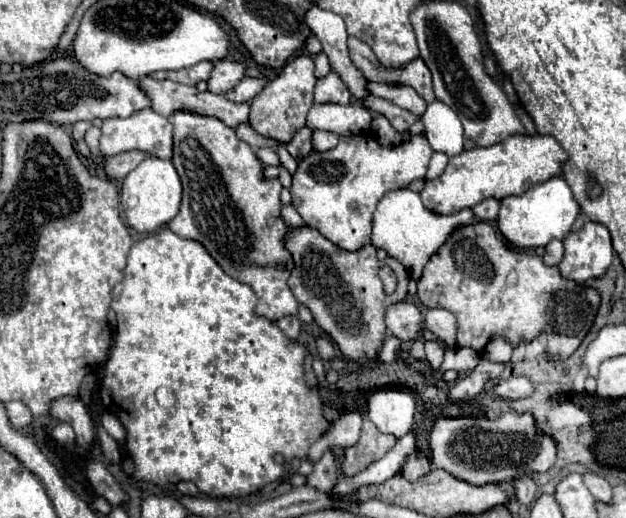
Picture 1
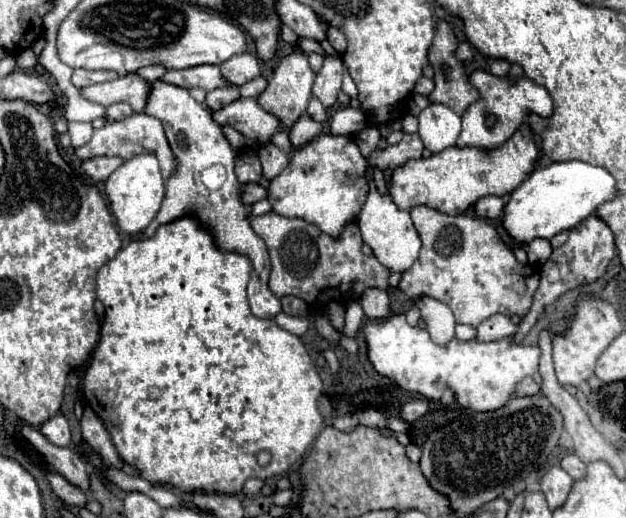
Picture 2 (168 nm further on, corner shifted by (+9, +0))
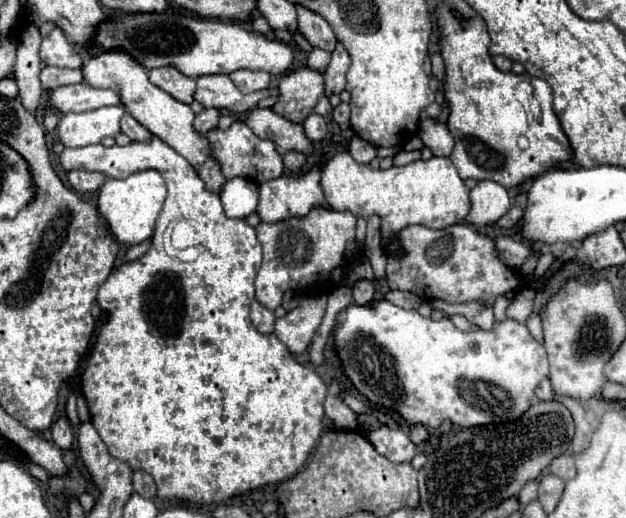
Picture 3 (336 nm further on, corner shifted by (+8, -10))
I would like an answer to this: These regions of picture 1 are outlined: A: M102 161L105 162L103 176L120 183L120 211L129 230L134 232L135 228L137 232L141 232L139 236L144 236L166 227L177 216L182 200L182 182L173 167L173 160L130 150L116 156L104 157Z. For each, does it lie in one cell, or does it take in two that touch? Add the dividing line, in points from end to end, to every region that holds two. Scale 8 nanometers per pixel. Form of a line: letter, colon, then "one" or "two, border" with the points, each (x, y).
A: two, border (149, 156), (145, 157), (120, 183)

